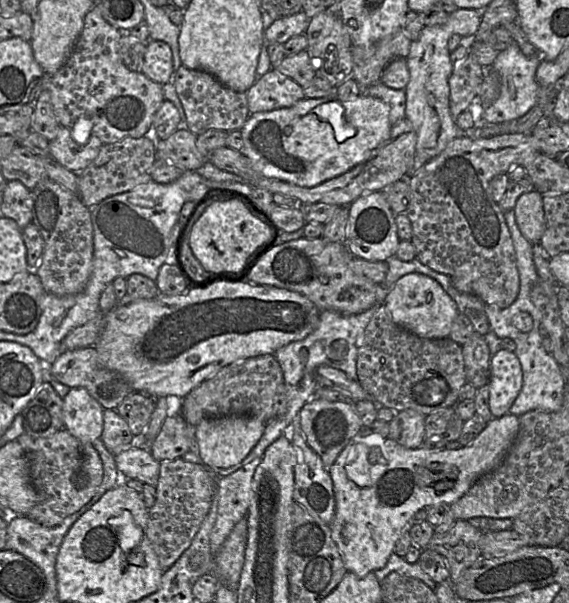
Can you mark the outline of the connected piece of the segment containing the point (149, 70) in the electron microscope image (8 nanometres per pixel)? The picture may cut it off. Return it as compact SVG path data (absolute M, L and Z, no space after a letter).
M150 40L147 43L142 73L162 85L173 79L173 55L166 42Z

